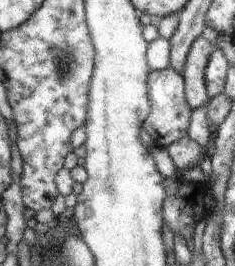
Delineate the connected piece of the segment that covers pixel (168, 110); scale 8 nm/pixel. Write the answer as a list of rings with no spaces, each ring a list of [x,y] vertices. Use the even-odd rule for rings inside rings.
[[[173,66],[164,70],[152,70],[149,80],[149,93],[153,113],[146,119],[144,129],[152,136],[155,144],[169,147],[189,135],[193,109],[187,101],[186,79]]]

